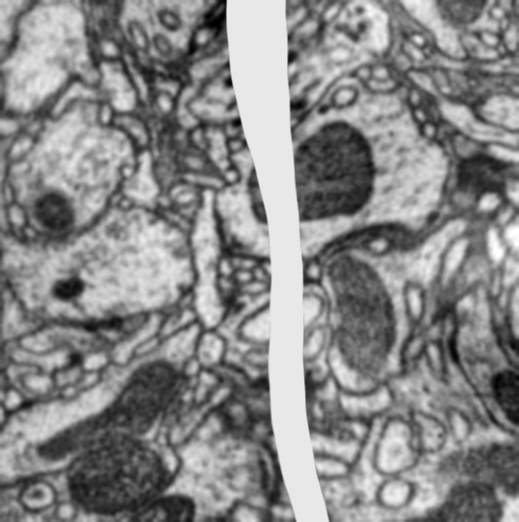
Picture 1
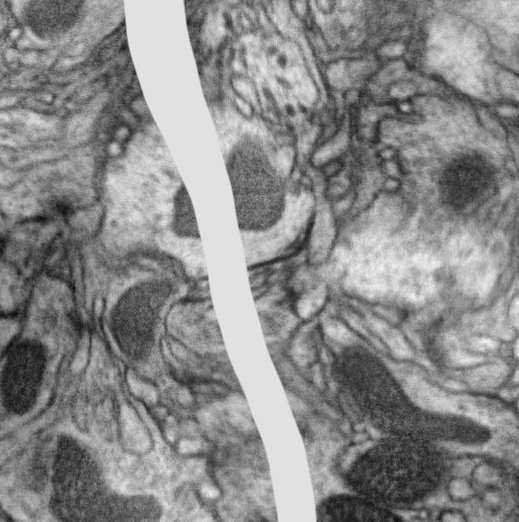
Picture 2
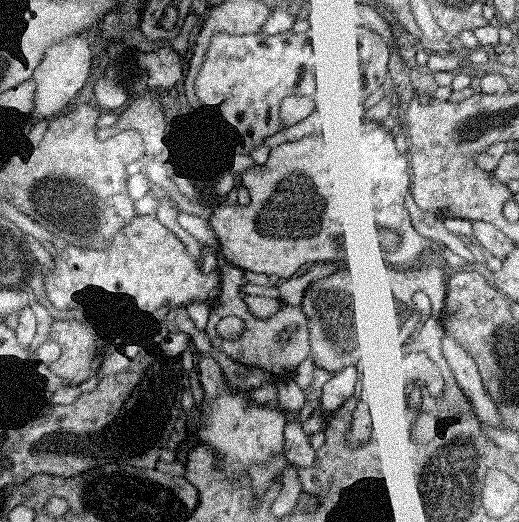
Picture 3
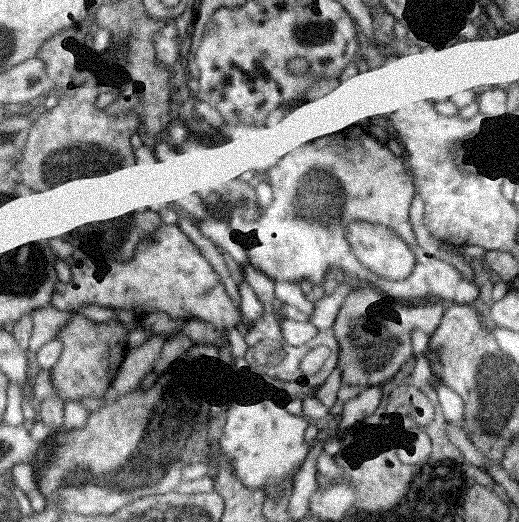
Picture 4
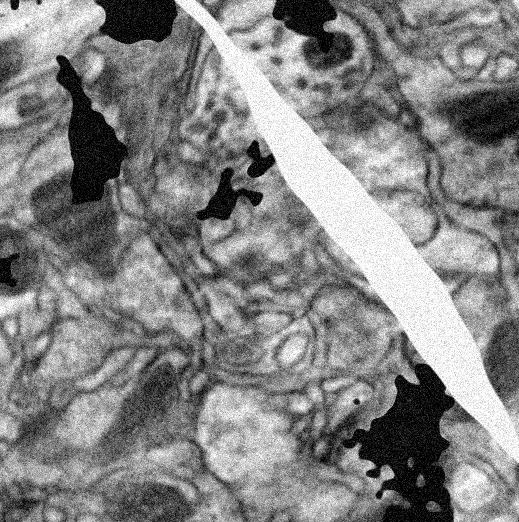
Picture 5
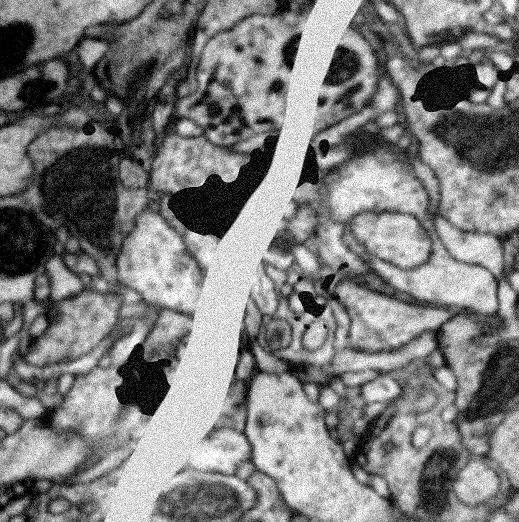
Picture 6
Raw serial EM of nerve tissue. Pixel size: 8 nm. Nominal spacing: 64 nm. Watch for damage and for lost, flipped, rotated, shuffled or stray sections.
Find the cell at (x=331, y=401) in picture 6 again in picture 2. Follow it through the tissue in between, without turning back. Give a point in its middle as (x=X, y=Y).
(x=185, y=396)

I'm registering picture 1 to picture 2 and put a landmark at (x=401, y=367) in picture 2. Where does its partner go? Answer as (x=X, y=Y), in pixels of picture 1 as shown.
(x=118, y=371)

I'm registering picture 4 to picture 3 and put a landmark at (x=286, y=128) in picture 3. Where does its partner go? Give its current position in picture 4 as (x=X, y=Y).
(x=290, y=89)

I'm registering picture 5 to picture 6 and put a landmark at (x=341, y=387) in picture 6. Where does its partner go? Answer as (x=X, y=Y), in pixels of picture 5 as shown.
(x=320, y=392)

